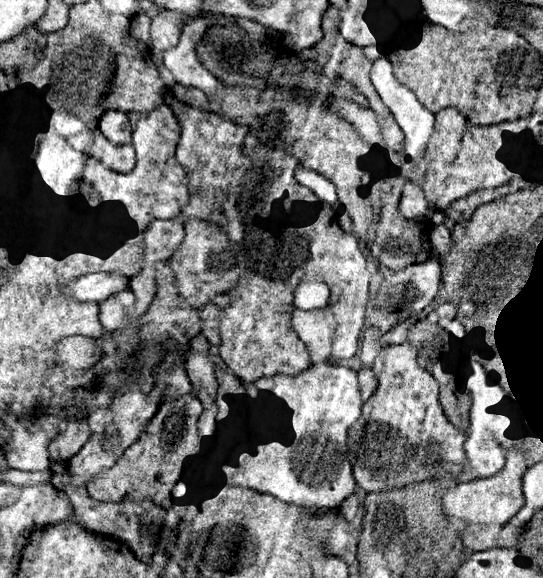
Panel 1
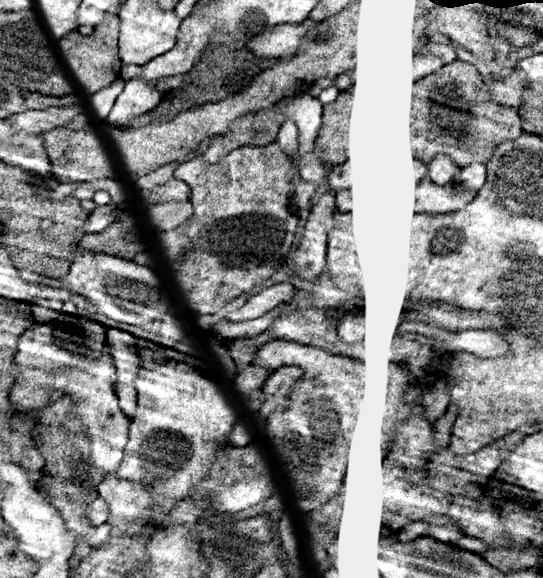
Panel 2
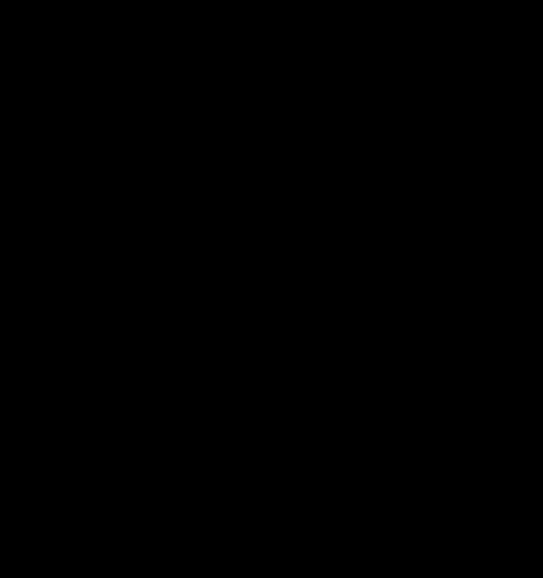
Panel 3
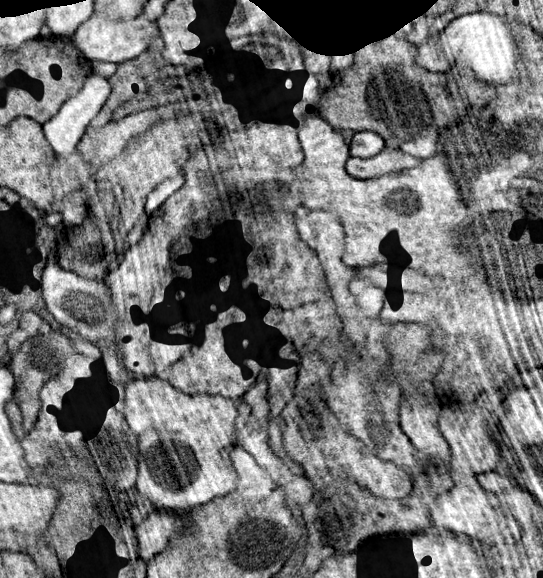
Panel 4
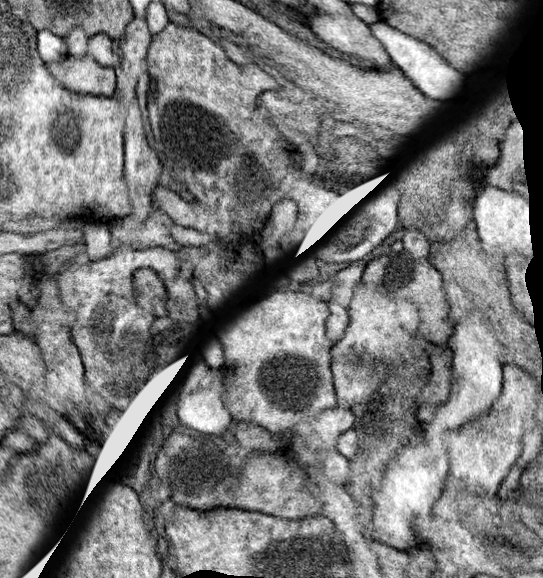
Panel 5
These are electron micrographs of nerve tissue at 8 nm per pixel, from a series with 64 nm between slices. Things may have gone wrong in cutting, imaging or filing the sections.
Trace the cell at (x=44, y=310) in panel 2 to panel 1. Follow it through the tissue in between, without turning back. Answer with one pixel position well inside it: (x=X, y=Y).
(x=448, y=311)

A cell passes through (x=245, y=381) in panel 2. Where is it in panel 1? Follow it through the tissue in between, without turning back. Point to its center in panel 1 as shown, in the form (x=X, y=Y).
(x=200, y=368)

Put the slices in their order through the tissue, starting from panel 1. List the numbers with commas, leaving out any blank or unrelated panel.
1, 4, 5, 2

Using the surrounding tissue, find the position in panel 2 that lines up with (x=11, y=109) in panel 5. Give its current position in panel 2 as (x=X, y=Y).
(x=502, y=231)

